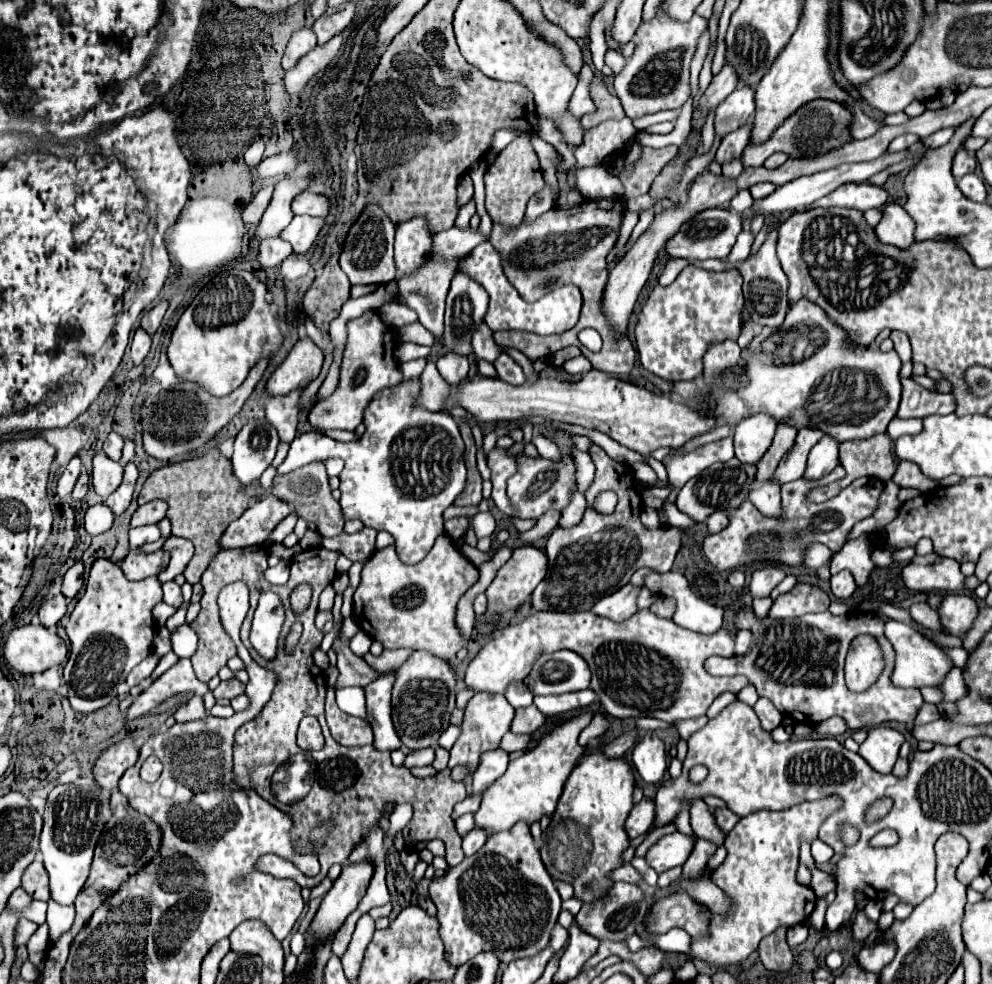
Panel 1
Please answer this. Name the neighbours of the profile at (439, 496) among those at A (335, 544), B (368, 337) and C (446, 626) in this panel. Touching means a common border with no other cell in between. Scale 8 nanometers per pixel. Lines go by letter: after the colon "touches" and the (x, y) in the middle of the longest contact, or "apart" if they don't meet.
A: touches (371, 527)
B: touches (373, 398)
C: touches (421, 559)

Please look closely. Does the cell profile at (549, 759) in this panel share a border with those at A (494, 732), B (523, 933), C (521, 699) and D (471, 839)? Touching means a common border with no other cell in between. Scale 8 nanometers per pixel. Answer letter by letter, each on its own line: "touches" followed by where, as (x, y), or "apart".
A: apart
B: touches (511, 827)
C: apart
D: touches (483, 829)

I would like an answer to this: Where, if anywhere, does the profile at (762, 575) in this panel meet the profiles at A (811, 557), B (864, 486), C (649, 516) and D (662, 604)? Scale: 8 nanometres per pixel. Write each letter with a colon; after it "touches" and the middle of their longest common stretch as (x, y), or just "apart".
A: apart
B: touches (771, 562)
C: apart
D: apart

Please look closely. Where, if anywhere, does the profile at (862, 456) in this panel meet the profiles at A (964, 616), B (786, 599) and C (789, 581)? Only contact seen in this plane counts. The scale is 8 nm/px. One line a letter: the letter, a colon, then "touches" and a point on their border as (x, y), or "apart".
A: apart
B: apart
C: apart

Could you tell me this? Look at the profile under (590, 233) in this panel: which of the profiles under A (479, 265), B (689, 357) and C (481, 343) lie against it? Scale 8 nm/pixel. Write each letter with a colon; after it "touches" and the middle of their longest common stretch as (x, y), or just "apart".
A: touches (536, 300)
B: touches (636, 356)
C: touches (494, 339)

